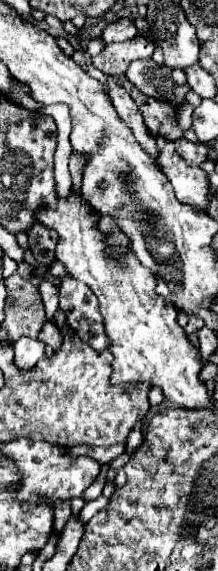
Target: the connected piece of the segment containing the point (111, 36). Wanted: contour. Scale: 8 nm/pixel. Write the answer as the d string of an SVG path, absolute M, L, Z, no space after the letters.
M120 18L120 20L106 26L106 30L102 34L102 40L106 44L110 44L110 42L126 42L126 40L130 40L134 36L136 36L134 22L130 18Z

